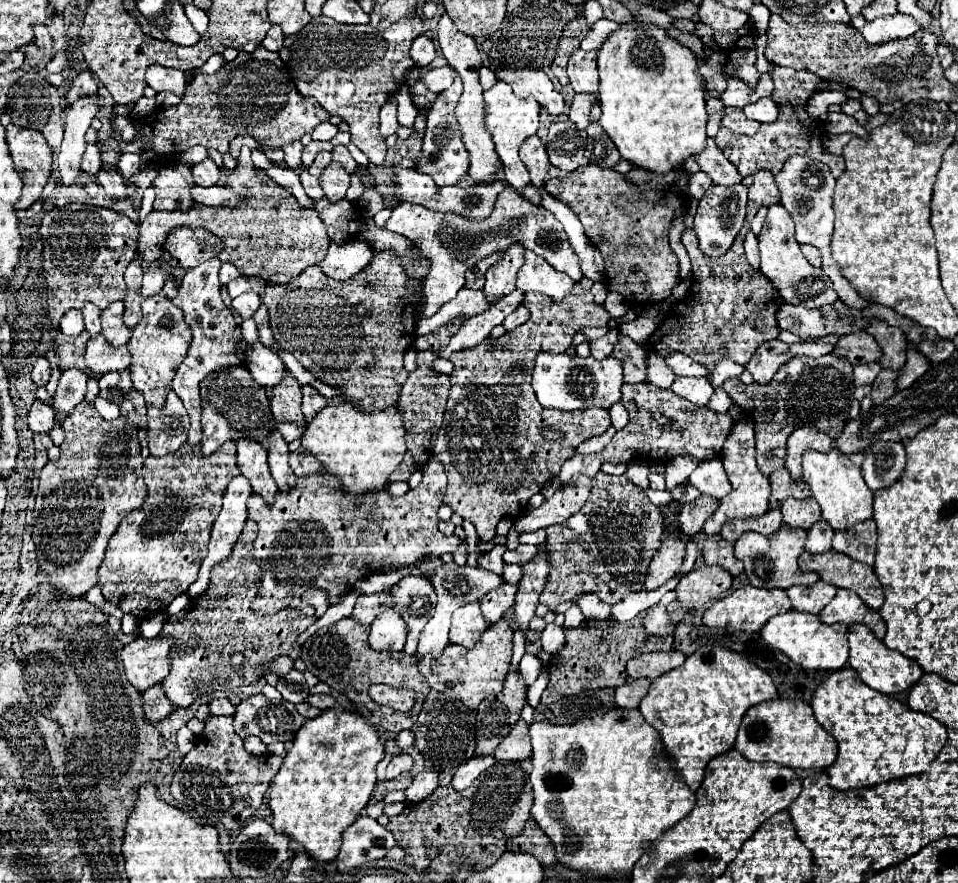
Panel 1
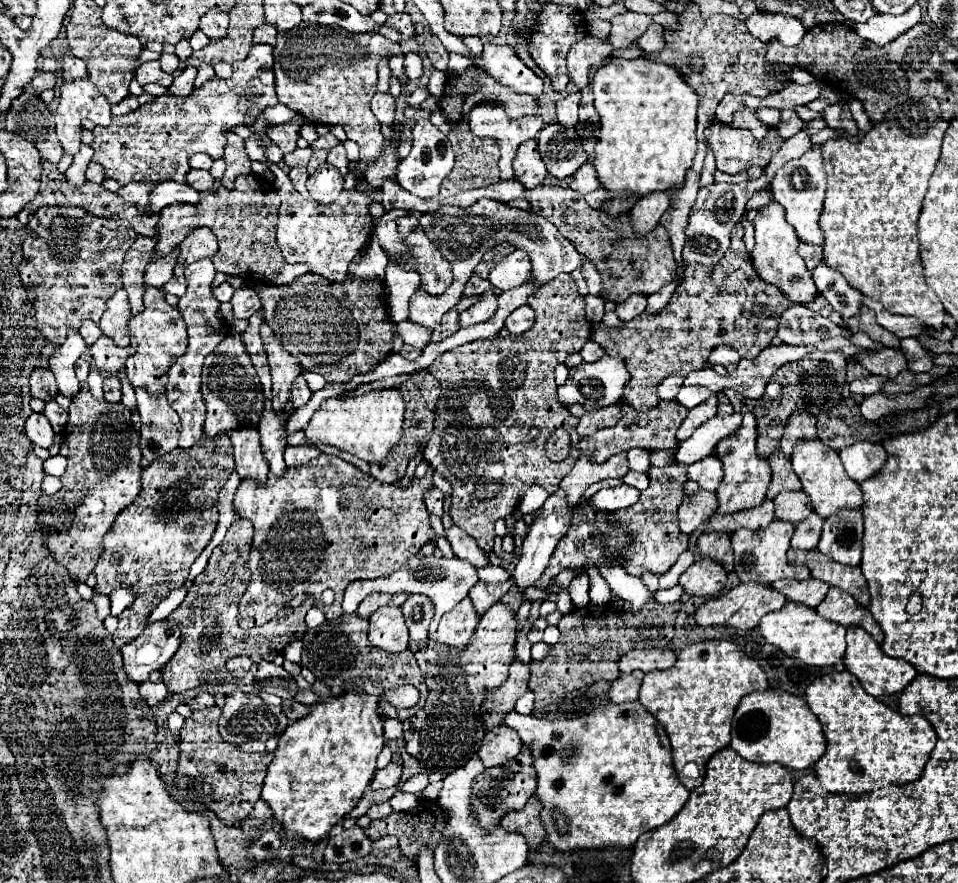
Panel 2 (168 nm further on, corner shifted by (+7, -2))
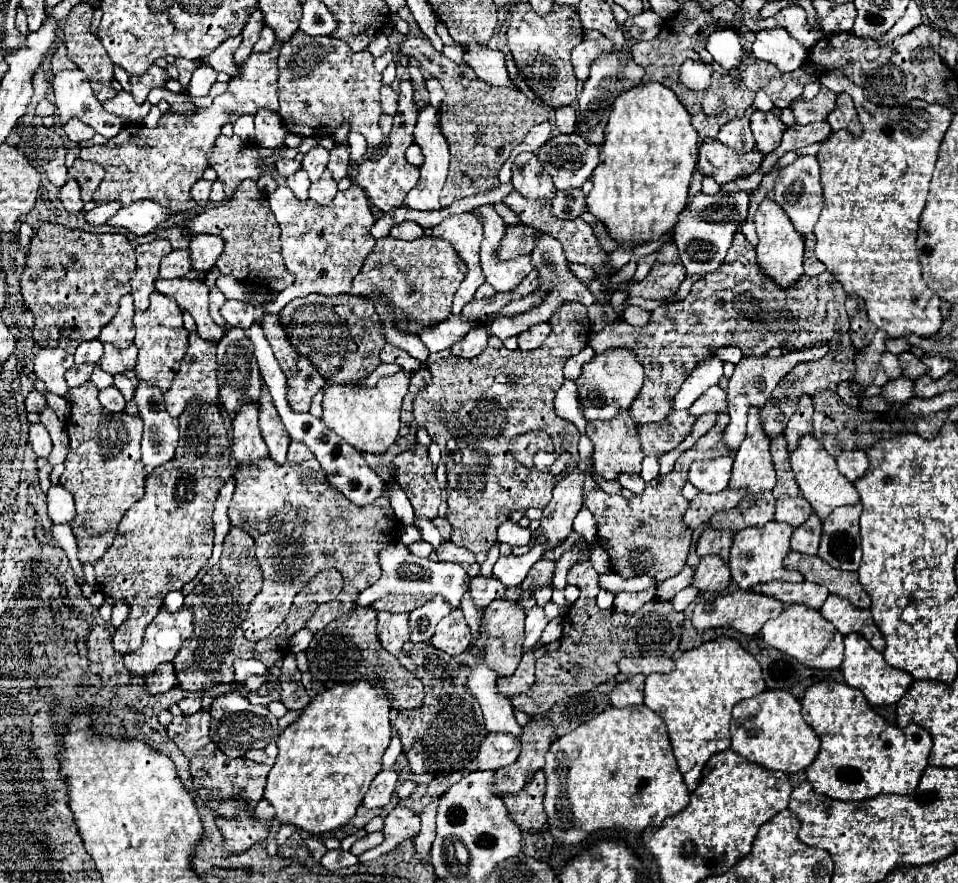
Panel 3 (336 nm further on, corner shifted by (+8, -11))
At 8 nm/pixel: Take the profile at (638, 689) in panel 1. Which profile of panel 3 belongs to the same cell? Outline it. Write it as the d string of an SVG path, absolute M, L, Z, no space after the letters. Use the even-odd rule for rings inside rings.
M637 674L637 676L617 684L615 690L611 692L611 704L617 706L617 708L641 704L643 702L643 686L645 686L643 674Z

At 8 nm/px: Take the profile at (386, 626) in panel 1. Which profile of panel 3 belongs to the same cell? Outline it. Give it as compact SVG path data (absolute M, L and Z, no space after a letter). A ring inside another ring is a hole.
M379 612L379 624L377 634L383 644L383 648L391 654L399 654L403 642L409 638L409 624L407 614L391 614L391 612Z

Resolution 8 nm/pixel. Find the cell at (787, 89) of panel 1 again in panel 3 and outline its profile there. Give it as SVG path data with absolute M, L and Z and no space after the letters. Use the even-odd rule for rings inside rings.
M703 140L699 148L699 160L697 168L703 176L715 178L717 184L729 184L737 180L743 172L755 172L765 156L759 150L743 152L743 158L735 152L731 152L725 144L719 144L719 140Z

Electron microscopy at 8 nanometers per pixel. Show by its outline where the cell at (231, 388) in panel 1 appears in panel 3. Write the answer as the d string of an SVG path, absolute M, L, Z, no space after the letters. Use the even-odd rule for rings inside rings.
M231 328L229 332L225 332L221 342L217 344L217 364L219 364L219 368L217 368L219 398L231 416L235 416L245 402L257 402L259 400L261 376L259 376L259 366L255 364L253 344L247 336L247 330Z

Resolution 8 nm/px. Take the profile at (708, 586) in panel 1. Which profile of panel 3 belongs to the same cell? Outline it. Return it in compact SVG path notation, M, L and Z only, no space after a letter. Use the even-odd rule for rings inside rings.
M715 554L703 556L693 578L693 586L697 586L701 592L721 592L729 586L731 572L729 566Z

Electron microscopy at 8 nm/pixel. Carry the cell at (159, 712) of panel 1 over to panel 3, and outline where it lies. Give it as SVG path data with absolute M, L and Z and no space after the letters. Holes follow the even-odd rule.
M173 662L159 664L159 668L153 674L149 674L145 680L147 680L147 692L151 692L155 696L171 690L171 686L177 686L177 676L175 676Z

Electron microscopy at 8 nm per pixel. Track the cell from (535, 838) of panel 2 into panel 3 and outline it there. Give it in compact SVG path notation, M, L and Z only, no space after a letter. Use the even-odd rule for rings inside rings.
M539 770L533 774L533 778L525 784L521 792L505 794L503 800L519 828L541 830L541 826L547 822L543 812L543 798L545 798L545 774Z

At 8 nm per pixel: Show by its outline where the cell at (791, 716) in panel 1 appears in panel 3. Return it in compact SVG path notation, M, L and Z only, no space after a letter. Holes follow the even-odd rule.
M765 690L733 708L731 748L753 764L785 774L805 770L819 752L815 730L801 718L801 702L785 690Z

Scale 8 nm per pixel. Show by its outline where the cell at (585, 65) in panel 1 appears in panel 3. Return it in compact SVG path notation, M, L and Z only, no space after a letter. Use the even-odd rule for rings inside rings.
M601 38L601 40L583 40L581 44L577 44L577 48L571 52L571 62L573 62L573 70L577 80L587 80L589 76L589 66L591 62L603 54L609 52L613 48L613 42L609 38Z

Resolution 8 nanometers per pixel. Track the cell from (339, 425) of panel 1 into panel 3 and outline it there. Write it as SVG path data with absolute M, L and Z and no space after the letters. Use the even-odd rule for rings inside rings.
M397 372L393 376L383 376L373 388L359 388L355 382L327 384L323 396L323 422L327 428L337 432L359 452L383 454L399 434L399 412L403 398L409 388L409 374Z

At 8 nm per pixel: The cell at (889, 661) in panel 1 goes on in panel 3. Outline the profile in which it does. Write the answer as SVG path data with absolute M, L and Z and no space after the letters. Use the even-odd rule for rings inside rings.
M847 634L844 638L844 659L841 664L841 670L843 670L843 676L845 676L845 682L853 688L859 688L867 702L873 704L873 706L885 706L885 704L895 704L903 698L903 694L907 692L907 688L911 686L913 682L913 676L903 672L903 670L897 670L897 668L891 668L883 654L877 652L875 648L871 648L871 644L859 636L859 634Z

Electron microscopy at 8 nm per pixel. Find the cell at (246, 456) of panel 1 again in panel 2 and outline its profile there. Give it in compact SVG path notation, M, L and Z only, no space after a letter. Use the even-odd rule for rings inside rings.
M250 427L248 431L232 431L230 439L234 447L236 473L242 479L252 479L260 485L266 483L268 463L264 463L262 449L260 449L260 435L256 427Z

